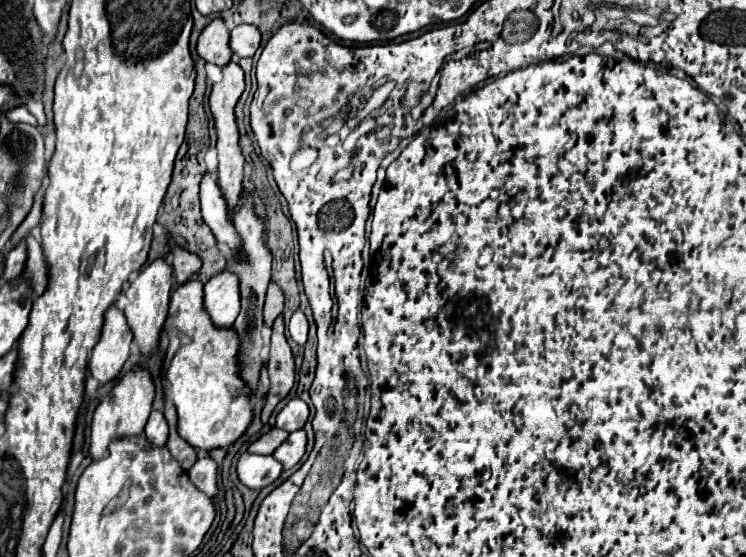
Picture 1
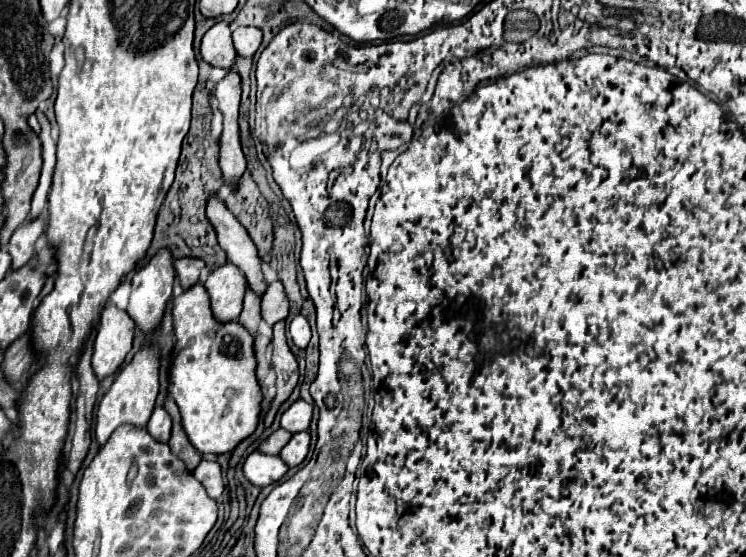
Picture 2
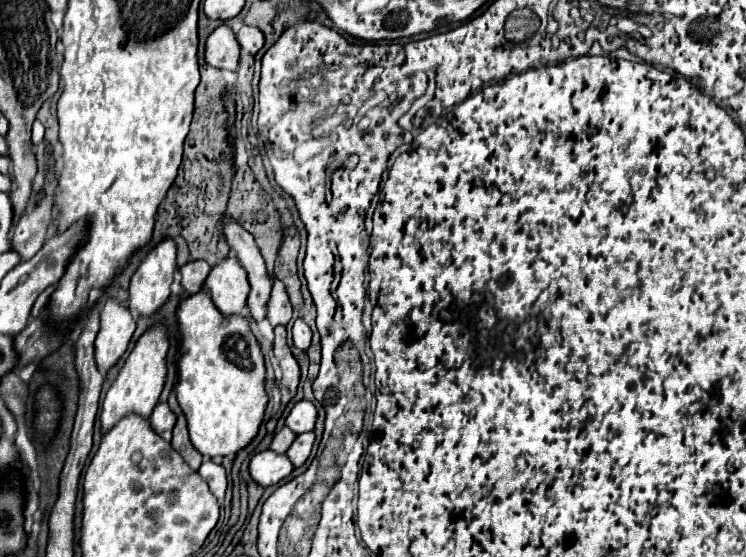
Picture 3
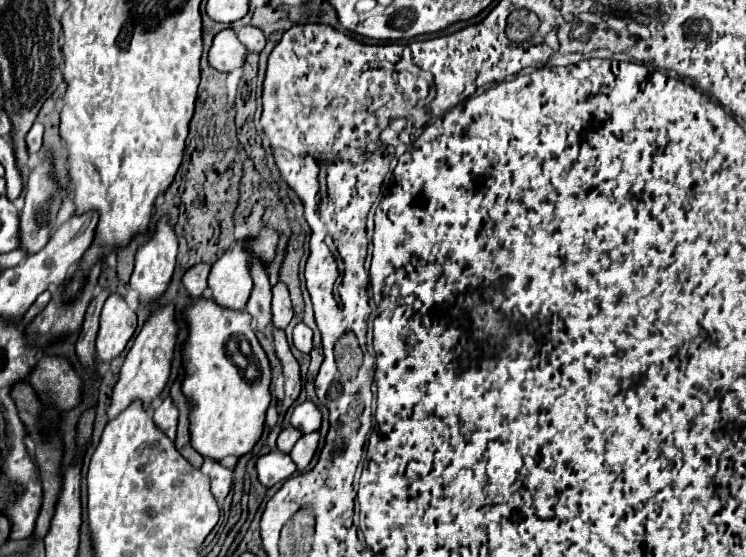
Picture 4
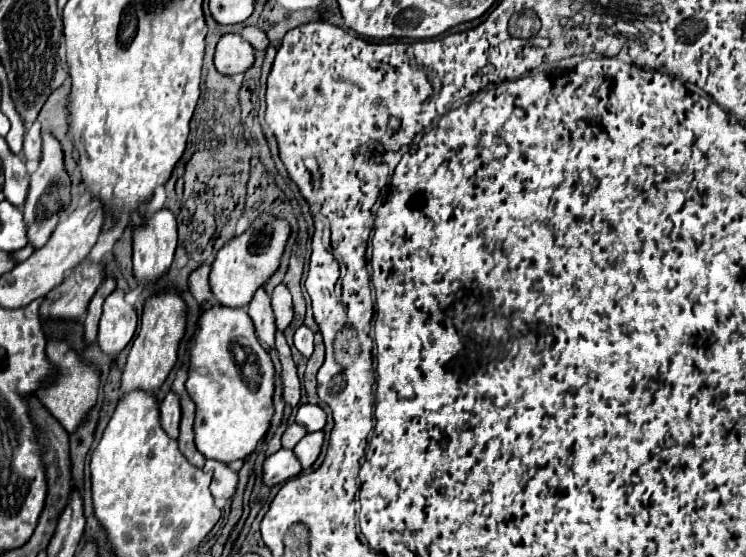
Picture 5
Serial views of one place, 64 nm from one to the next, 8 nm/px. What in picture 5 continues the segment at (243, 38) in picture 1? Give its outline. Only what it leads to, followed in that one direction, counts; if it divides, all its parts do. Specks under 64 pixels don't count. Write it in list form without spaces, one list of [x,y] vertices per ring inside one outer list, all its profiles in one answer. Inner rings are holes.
[[[246,26],[246,28],[240,32],[240,36],[242,36],[246,42],[250,42],[256,50],[266,50],[266,48],[268,48],[268,38],[266,38],[266,34],[264,34],[260,28],[256,28],[256,26]]]

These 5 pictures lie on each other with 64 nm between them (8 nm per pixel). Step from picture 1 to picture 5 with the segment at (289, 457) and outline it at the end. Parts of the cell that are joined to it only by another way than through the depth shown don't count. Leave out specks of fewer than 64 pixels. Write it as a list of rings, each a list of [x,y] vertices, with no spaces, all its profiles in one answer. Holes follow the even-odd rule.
[[[312,432],[312,434],[306,434],[294,448],[294,454],[296,458],[300,460],[302,468],[310,468],[318,454],[320,454],[320,448],[322,448],[322,442],[324,442],[324,432]]]

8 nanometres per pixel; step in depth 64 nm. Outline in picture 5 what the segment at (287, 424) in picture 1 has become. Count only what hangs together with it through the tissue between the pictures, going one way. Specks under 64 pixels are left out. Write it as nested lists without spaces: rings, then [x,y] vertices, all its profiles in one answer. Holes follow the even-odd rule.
[[[302,404],[296,410],[294,422],[300,424],[300,426],[304,426],[308,432],[316,432],[316,430],[324,428],[326,414],[324,414],[324,410],[318,404]]]

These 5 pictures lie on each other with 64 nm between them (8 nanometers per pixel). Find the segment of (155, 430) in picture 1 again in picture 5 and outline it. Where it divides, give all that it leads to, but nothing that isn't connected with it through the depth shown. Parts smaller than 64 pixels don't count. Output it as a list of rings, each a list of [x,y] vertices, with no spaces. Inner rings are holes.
[[[170,392],[160,404],[160,424],[170,438],[178,438],[178,422],[180,422],[180,402],[174,392]]]

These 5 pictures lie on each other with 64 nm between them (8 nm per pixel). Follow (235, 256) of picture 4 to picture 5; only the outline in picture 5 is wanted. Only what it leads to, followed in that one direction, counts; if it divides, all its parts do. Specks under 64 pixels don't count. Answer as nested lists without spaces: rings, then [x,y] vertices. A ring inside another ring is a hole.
[[[262,214],[258,220],[252,222],[252,226],[238,238],[230,240],[216,256],[212,262],[212,272],[210,272],[210,288],[214,298],[222,306],[230,308],[242,308],[246,306],[254,292],[268,282],[268,278],[274,274],[274,270],[280,264],[280,256],[284,250],[284,244],[290,236],[290,226],[274,218],[272,214]]]

